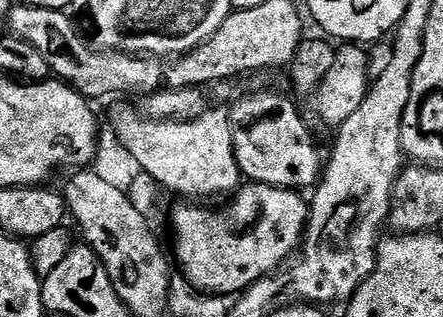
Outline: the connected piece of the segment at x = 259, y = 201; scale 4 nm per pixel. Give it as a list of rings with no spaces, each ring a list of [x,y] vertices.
[[[250,181],[236,191],[235,197],[232,199],[234,202],[226,210],[208,210],[205,207],[208,205],[205,204],[181,204],[185,206],[175,207],[169,222],[173,225],[173,254],[177,257],[177,262],[181,265],[182,272],[185,273],[184,281],[197,292],[204,292],[214,296],[230,296],[229,294],[237,296],[255,285],[260,278],[268,278],[270,274],[282,269],[298,253],[305,236],[305,224],[309,221],[309,202],[306,199],[301,199],[299,195],[300,193],[297,190],[288,190],[282,186],[268,186],[262,182]]]

